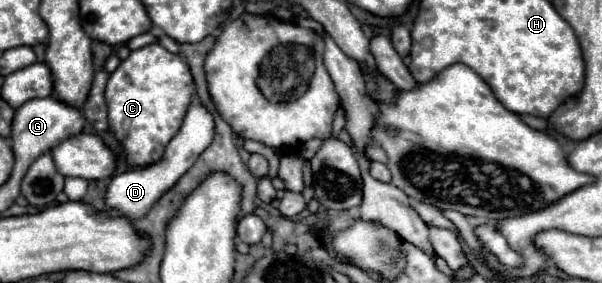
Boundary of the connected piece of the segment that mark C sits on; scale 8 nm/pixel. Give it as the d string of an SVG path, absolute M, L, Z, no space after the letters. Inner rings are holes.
M148 44L120 62L108 78L104 96L108 100L110 128L122 142L128 162L148 166L162 158L166 144L178 132L194 96L194 80L182 56L168 52L160 44Z

